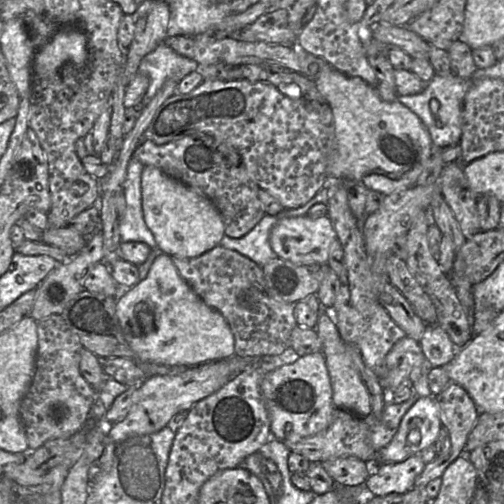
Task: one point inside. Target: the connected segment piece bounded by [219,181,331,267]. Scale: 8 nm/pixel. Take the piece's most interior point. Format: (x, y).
(255, 245)

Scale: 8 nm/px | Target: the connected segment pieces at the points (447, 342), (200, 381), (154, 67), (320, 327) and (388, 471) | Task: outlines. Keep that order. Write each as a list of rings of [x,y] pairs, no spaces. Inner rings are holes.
[[[427,324],[419,344],[432,367],[446,365],[458,351],[449,335],[438,324]]]
[[[228,359],[202,363],[196,366],[172,366],[178,369],[166,375],[151,375],[138,384],[133,395],[133,404],[127,416],[109,428],[107,439],[118,444],[132,435],[155,433],[166,427],[172,417],[180,411],[189,411],[191,407],[219,390],[232,379],[232,370]]]
[[[161,42],[153,51],[142,58],[138,67],[138,73],[141,73],[149,78],[149,87],[146,91],[145,100],[142,104],[144,105],[147,100],[151,99],[156,92],[162,88],[166,81],[174,80],[179,82],[190,72],[197,70],[197,67],[198,66],[195,61],[178,55],[170,47]]]
[[[321,310],[315,330],[322,343],[321,352],[325,357],[330,375],[334,406],[348,410],[362,418],[367,417],[372,410],[369,391],[361,374],[347,353],[346,345],[340,337],[336,325],[329,318],[325,310]]]
[[[419,455],[397,463],[380,462],[374,469],[370,467],[364,486],[374,496],[407,492],[414,488],[415,480],[425,465]]]

